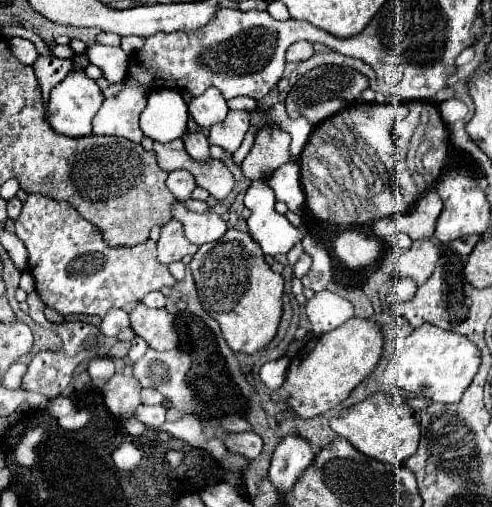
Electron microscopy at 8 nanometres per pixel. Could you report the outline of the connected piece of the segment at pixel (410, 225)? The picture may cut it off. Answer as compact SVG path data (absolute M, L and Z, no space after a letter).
M432 188L420 198L408 214L380 218L372 224L372 234L378 238L392 238L398 232L406 232L412 240L428 240L434 236L436 220L442 212L442 200Z

